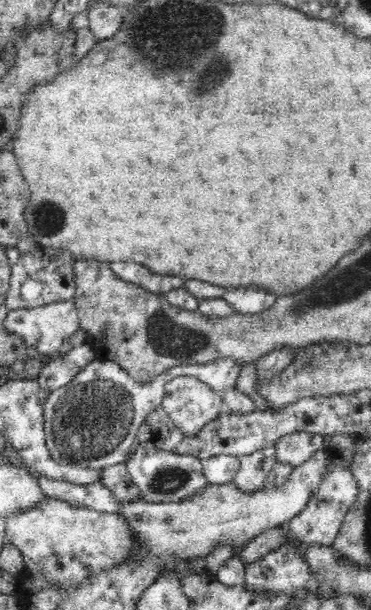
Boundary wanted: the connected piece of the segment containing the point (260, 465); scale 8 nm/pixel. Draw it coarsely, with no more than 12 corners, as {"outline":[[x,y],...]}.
{"outline":[[275,443],[240,457],[233,479],[242,489],[258,489],[277,461]]}

